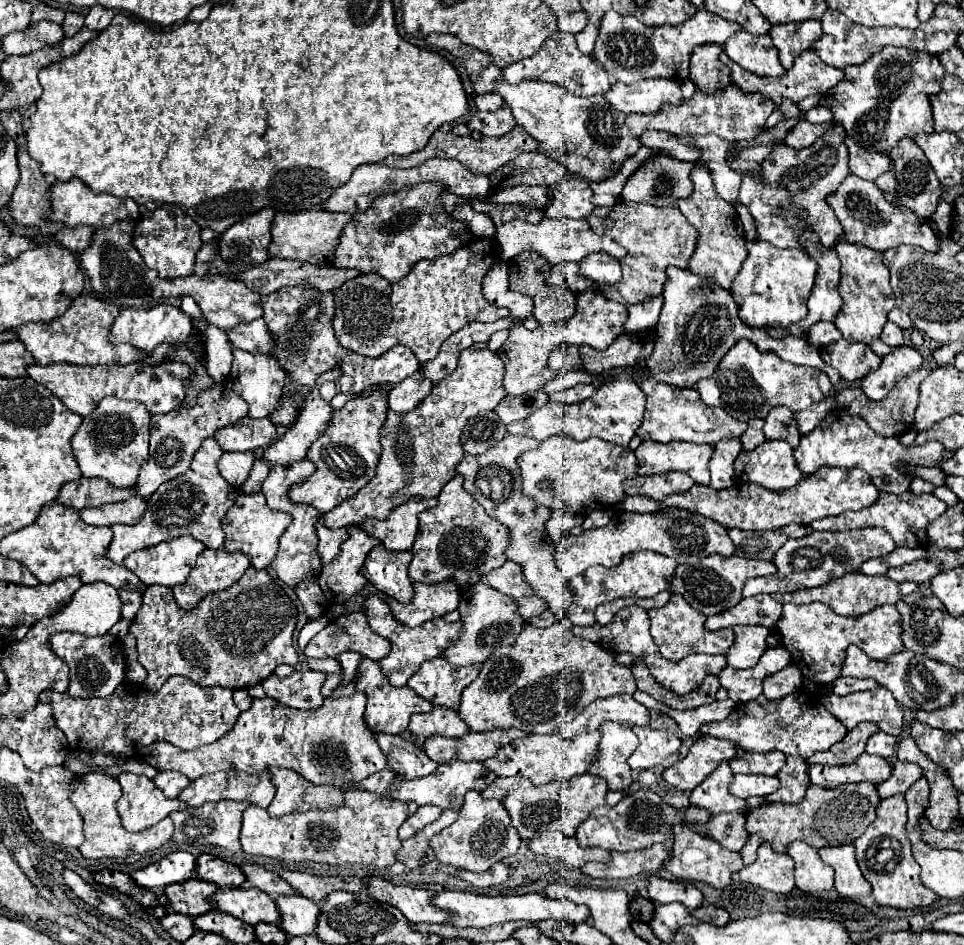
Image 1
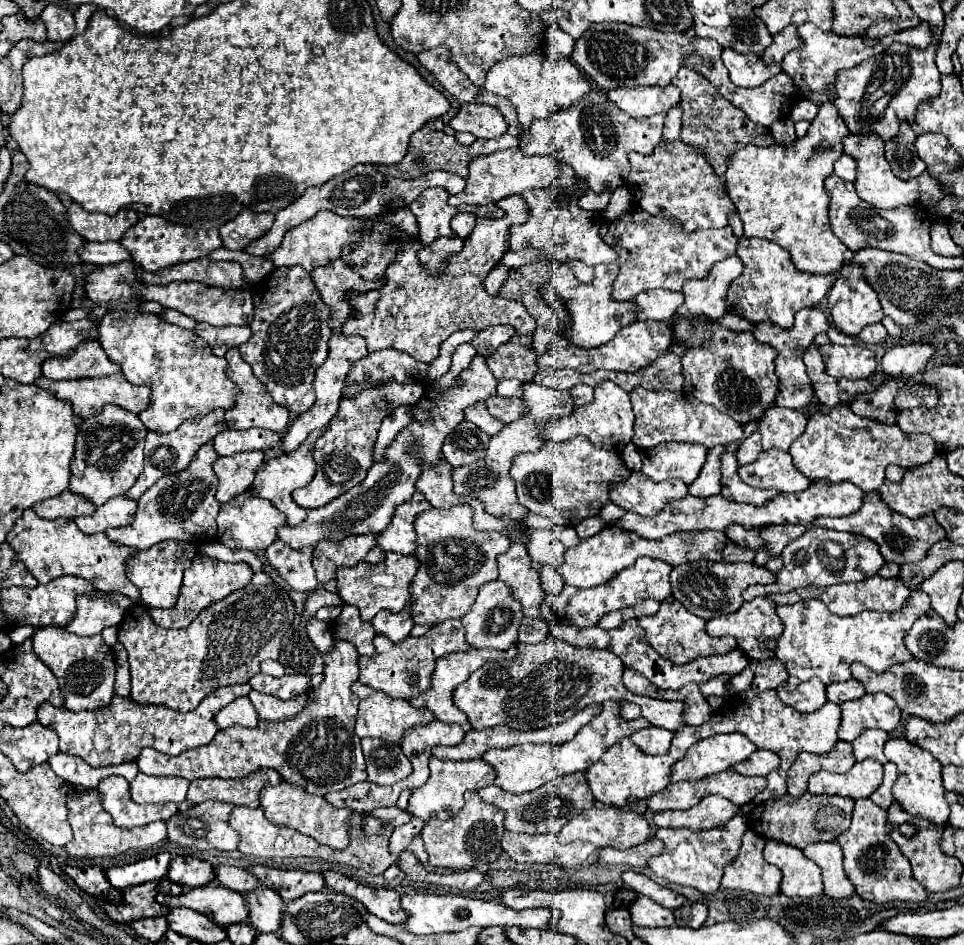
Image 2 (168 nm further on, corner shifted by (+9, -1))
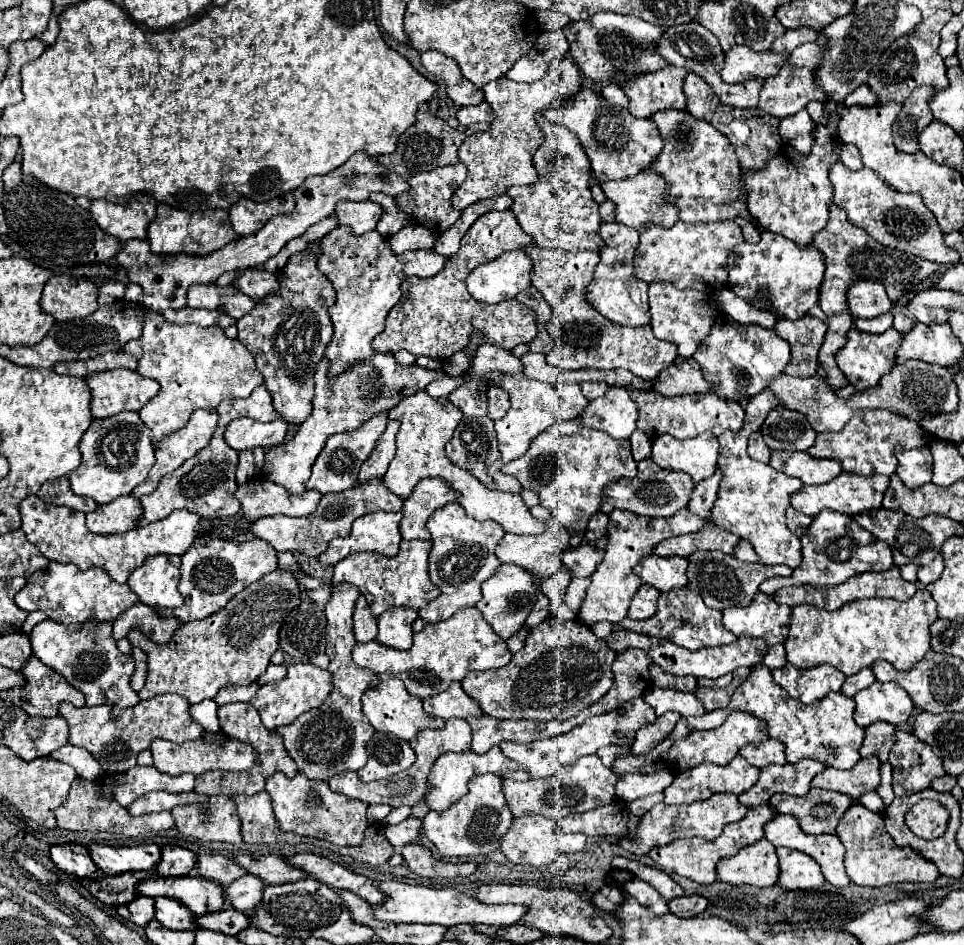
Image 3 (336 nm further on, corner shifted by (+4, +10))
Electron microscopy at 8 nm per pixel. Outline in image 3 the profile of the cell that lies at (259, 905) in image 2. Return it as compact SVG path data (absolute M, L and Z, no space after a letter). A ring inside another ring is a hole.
M251 874L241 876L241 880L233 880L233 884L225 886L225 904L223 908L233 908L249 914L255 904L261 902L261 888L265 884Z

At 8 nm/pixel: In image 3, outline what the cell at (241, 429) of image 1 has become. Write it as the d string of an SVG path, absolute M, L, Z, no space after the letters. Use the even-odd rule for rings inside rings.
M237 418L229 422L225 430L227 444L241 452L241 450L253 450L253 448L273 448L283 444L287 434L287 424L283 420L273 422L257 422L251 418Z

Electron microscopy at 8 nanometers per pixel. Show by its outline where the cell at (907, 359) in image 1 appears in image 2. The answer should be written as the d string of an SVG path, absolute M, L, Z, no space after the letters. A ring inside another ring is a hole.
M904 345L892 347L882 357L882 369L888 377L916 377L922 375L926 361L932 357L934 349L928 345Z

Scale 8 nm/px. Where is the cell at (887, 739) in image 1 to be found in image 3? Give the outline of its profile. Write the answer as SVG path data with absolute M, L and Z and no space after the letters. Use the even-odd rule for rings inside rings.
M875 722L865 728L865 740L859 754L861 758L877 756L881 762L887 762L893 744L895 744L895 726L885 722Z

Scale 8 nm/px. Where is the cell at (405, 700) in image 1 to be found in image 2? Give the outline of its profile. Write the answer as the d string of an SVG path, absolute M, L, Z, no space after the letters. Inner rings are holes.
M356 681L352 683L352 691L360 697L360 709L358 709L358 717L356 717L356 735L360 739L364 737L372 737L372 739L384 739L388 743L400 743L402 733L412 727L412 725L424 725L430 723L434 719L432 711L428 711L426 707L412 707L406 699L394 699L388 697L372 687L366 687L364 683Z

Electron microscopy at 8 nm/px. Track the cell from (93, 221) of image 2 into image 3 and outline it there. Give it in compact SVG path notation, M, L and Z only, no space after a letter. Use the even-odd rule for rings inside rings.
M137 194L125 206L107 200L95 200L91 206L91 214L101 230L119 240L145 240L147 228L155 216L155 208L157 200L153 196Z

